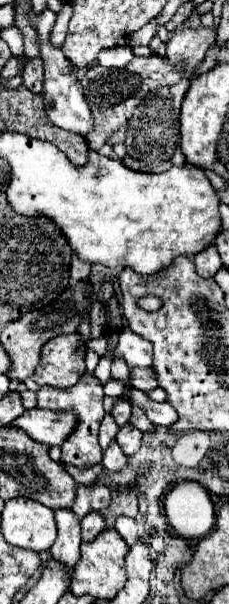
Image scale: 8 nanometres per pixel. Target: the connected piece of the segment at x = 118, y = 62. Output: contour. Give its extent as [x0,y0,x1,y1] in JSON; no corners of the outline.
[98,46,134,68]

